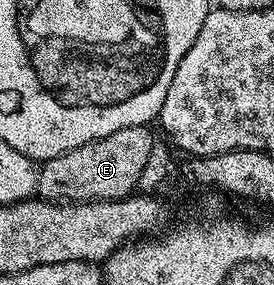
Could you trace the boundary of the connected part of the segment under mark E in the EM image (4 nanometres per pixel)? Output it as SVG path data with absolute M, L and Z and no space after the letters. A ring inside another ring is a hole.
M147 125L125 127L121 131L113 131L113 135L105 135L81 147L73 147L73 151L65 151L65 155L57 155L53 159L42 162L37 186L38 196L52 203L122 201L124 197L132 196L139 186L141 171L145 171L145 163L149 163L149 151L153 151L157 140L156 134L151 134L149 130Z

